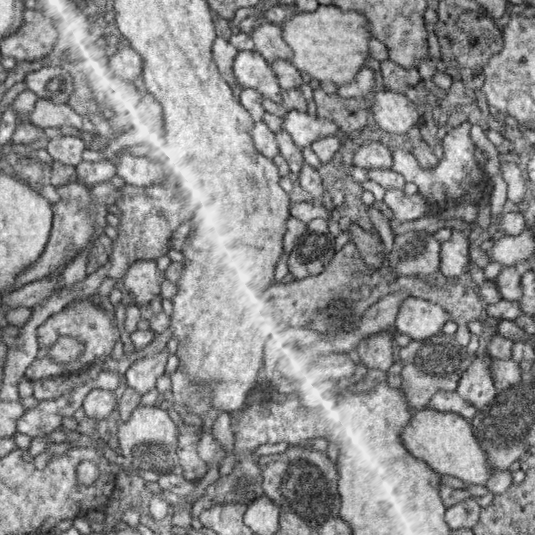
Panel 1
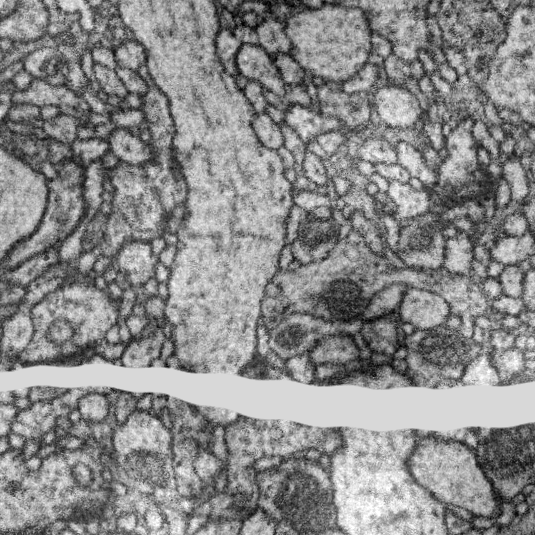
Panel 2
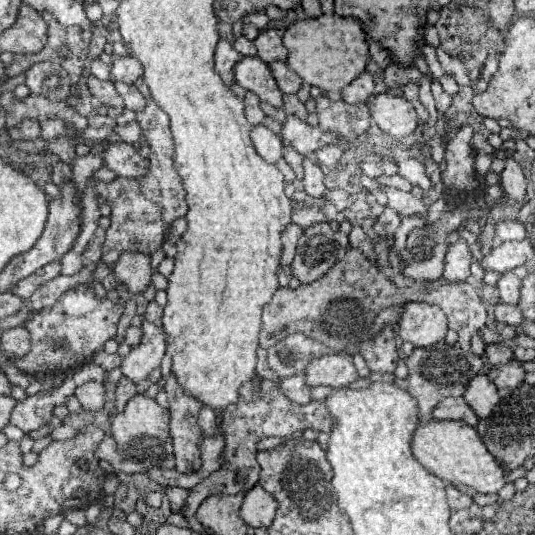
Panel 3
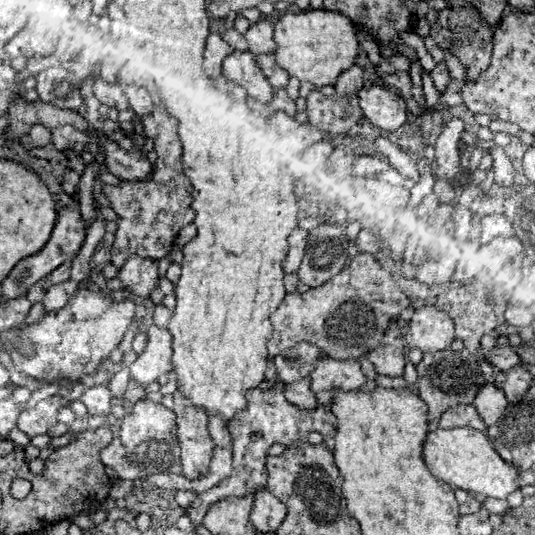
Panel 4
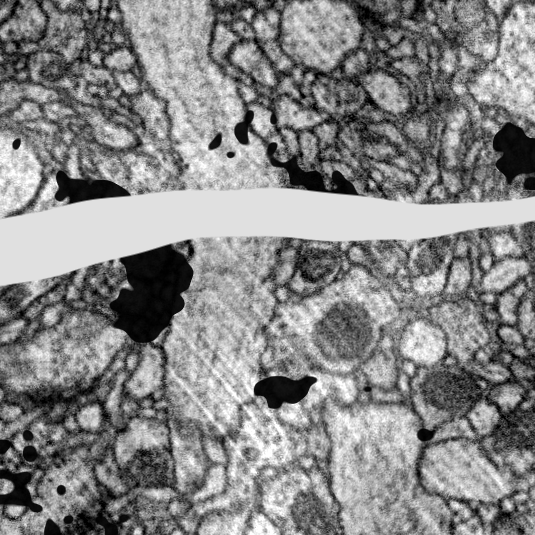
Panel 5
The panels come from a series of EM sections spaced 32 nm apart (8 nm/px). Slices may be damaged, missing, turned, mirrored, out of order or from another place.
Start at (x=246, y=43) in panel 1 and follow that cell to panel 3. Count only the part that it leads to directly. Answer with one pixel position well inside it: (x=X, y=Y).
(x=247, y=48)

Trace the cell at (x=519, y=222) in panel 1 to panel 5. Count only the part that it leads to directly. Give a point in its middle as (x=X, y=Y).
(x=502, y=244)

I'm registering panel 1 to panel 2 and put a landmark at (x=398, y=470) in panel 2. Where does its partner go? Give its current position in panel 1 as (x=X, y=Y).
(x=393, y=444)

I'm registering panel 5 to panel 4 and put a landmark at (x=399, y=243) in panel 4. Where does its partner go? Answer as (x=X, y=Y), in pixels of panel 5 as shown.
(x=390, y=257)

